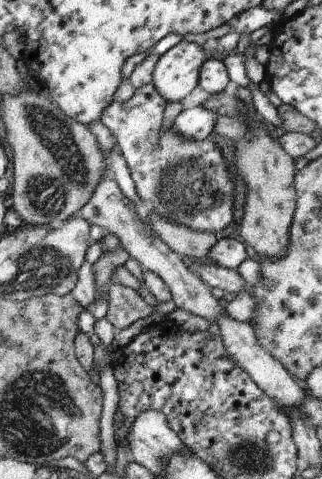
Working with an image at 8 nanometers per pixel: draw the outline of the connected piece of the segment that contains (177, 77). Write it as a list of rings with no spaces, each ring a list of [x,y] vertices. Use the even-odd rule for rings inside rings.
[[[181,41],[158,58],[153,84],[166,103],[180,102],[199,85],[200,68],[208,56],[194,42]]]

